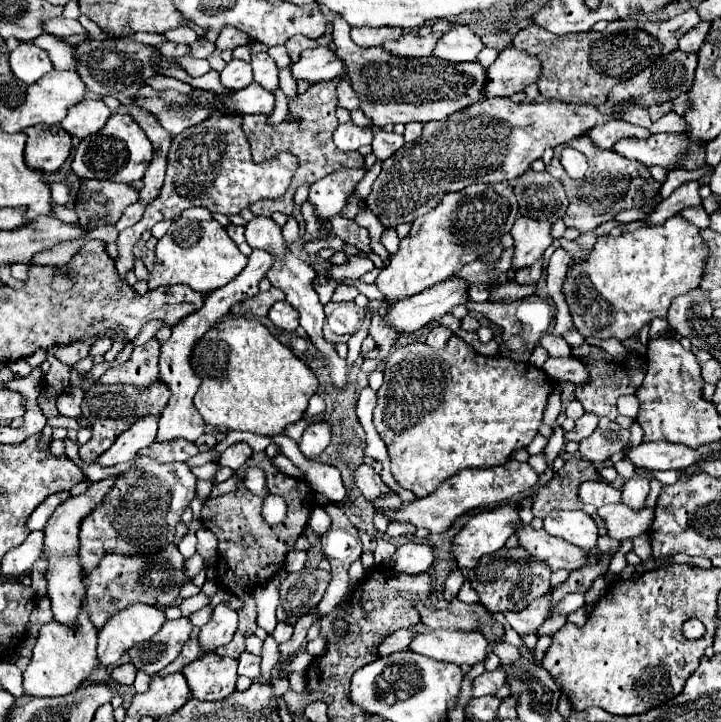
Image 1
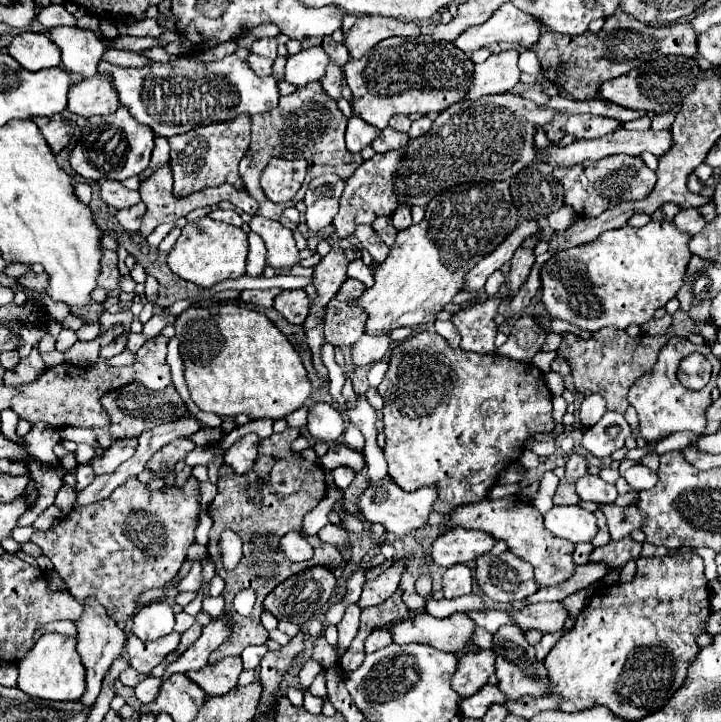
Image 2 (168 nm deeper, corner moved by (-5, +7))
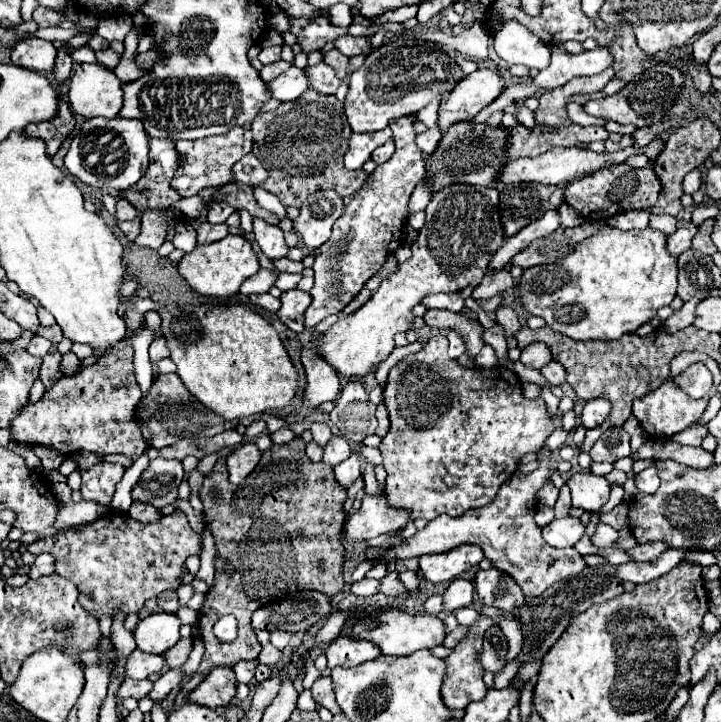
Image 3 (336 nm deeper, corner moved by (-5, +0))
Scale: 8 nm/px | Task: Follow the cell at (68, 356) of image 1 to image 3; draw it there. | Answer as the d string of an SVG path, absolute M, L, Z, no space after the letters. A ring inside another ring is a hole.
M229 234L211 244L197 244L193 252L181 258L177 270L189 282L189 286L203 296L233 296L239 292L243 280L257 274L259 260L251 244L241 234Z

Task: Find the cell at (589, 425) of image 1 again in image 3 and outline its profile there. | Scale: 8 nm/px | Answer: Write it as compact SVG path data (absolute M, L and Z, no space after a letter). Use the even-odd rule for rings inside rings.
M595 398L595 400L589 400L583 408L583 414L581 414L581 422L585 428L595 428L599 424L603 424L603 420L607 418L609 414L609 402L607 400L601 400L601 398Z

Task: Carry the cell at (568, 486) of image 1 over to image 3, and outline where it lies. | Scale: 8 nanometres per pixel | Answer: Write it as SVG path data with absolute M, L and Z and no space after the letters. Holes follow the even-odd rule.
M563 484L561 490L559 490L559 498L557 498L557 504L553 506L555 510L555 516L557 518L563 518L569 514L569 508L571 508L571 494L569 494L569 486Z

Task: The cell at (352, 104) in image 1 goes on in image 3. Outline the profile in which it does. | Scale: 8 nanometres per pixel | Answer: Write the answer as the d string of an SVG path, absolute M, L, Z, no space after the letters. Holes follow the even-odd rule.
M319 62L315 66L309 66L307 72L311 76L311 88L313 90L317 90L321 94L335 94L337 92L341 80L335 76L333 68L329 68L327 64Z

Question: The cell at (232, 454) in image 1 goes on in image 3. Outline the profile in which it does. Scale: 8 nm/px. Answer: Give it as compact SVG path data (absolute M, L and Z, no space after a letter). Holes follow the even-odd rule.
M255 442L241 444L231 456L227 456L227 470L229 470L229 482L239 484L243 478L247 478L255 466L259 464L261 452Z

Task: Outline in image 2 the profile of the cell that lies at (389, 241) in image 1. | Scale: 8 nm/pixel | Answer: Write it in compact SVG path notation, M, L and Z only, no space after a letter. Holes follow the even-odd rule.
M399 205L397 211L393 213L393 225L395 225L395 229L399 229L399 231L407 229L411 223L413 223L411 221L411 209L407 205Z

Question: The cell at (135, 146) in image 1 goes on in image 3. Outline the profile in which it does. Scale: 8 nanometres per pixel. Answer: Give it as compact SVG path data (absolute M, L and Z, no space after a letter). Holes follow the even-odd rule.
M89 118L71 140L65 168L83 184L93 188L131 188L149 166L149 136L139 120L129 118Z

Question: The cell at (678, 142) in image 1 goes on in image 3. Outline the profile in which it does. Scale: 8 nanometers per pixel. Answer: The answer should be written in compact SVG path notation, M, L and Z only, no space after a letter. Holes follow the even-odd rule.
M657 136L655 140L651 140L647 146L643 148L623 148L617 152L593 152L593 150L583 150L583 148L551 148L549 152L535 156L535 158L517 158L517 160L509 160L509 164L505 164L505 172L501 174L501 182L503 184L515 184L515 182L541 182L541 184L567 184L571 180L589 176L601 168L613 166L613 164L623 164L627 162L629 156L635 154L645 154L651 162L659 156L659 152L663 150L663 140Z

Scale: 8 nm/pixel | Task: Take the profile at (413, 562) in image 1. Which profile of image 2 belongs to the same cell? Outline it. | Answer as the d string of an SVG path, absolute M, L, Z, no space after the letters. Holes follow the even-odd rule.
M399 559L395 561L387 571L383 571L377 579L369 581L363 585L363 593L361 593L361 599L357 601L357 605L361 609L365 607L373 607L373 605L379 605L383 603L385 599L389 599L397 587L399 587L399 579L401 579L401 571L407 569L407 561L409 559Z

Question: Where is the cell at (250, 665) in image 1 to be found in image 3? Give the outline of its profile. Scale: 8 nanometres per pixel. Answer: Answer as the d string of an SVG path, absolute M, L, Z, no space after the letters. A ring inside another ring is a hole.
M243 660L239 664L233 666L235 670L235 676L237 676L237 682L243 682L243 684L249 684L251 678L255 676L255 668L257 668L259 660Z

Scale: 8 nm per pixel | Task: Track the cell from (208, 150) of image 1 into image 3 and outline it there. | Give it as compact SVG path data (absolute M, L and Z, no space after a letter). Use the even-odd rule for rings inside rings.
M237 126L221 136L209 136L203 140L179 140L175 142L179 152L179 168L171 180L171 186L179 192L181 198L191 198L205 188L221 188L233 182L233 166L241 156L251 152L251 130Z

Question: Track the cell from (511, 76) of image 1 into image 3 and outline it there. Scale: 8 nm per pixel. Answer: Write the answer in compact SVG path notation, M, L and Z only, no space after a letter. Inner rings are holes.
M483 68L465 76L457 88L453 88L449 98L441 102L439 128L445 130L449 124L459 120L471 120L485 106L489 106L503 92L503 88L501 76L491 68Z

